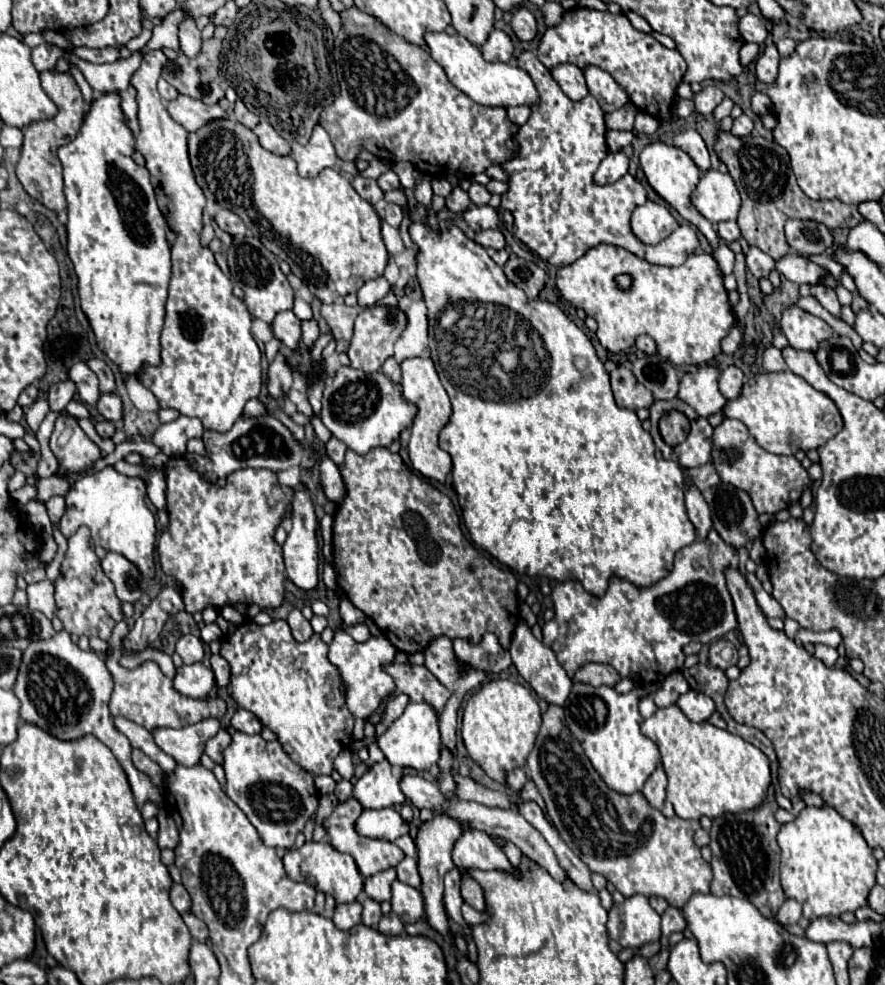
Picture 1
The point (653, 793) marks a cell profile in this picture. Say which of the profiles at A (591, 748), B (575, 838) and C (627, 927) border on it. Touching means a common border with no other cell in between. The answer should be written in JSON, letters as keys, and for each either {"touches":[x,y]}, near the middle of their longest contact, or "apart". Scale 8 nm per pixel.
{"A":{"touches":[649,776]},"B":{"touches":[650,804]},"C":"apart"}

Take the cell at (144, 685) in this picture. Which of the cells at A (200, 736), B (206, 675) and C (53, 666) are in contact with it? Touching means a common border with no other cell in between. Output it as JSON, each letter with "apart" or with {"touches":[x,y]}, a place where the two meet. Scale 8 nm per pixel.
{"A":{"touches":[187,724]},"B":{"touches":[185,694]},"C":{"touches":[111,692]}}

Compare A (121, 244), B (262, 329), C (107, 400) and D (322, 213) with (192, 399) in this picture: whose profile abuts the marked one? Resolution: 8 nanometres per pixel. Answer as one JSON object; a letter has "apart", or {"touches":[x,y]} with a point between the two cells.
{"A":{"touches":[164,318]},"B":{"touches":[251,331]},"C":"apart","D":{"touches":[192,168]}}

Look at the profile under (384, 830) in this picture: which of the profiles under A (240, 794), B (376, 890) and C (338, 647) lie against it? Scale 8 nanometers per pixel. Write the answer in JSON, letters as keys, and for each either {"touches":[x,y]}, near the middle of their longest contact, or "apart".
{"A":"apart","B":"apart","C":"apart"}

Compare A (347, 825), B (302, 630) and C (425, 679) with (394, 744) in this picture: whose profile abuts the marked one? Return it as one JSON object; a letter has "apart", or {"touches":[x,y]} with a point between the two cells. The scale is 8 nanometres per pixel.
{"A":"apart","B":"apart","C":{"touches":[426,704]}}

